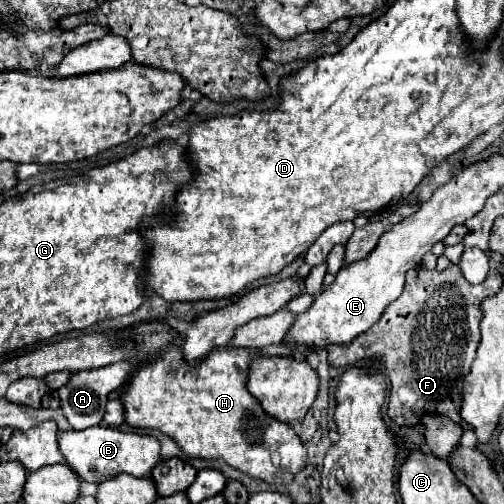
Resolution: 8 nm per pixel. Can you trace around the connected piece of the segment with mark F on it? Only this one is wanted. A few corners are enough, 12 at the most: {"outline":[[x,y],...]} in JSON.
{"outline":[[417,266],[337,370],[377,358],[387,416],[461,422],[463,380],[481,340],[481,302],[459,266]]}

